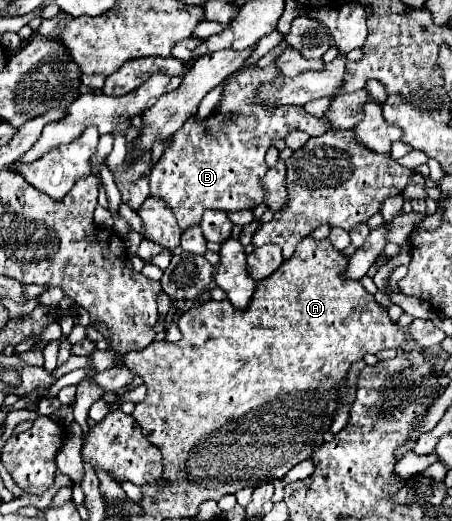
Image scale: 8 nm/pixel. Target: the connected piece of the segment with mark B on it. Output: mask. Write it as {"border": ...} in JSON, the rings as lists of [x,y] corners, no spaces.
{"border":[[[269,63],[263,69],[251,65],[243,73],[233,73],[221,95],[219,111],[203,121],[197,121],[195,117],[185,121],[181,131],[171,137],[173,141],[161,159],[153,165],[151,195],[163,199],[173,209],[181,229],[199,225],[207,209],[229,213],[253,209],[263,203],[265,193],[261,179],[269,169],[265,163],[265,151],[271,147],[273,139],[285,139],[293,129],[301,129],[311,137],[329,131],[329,125],[323,119],[305,113],[303,107],[271,109],[251,103],[257,87],[275,77],[281,77],[275,63]]]}

